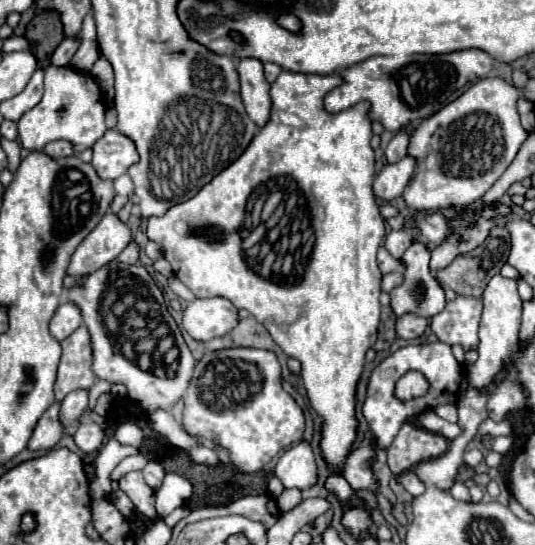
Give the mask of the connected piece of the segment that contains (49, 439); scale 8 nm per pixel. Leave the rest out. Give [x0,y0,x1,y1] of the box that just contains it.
[29,403,61,451]

